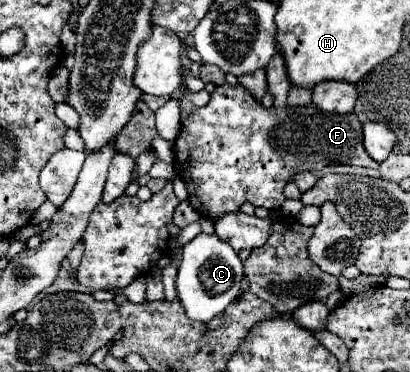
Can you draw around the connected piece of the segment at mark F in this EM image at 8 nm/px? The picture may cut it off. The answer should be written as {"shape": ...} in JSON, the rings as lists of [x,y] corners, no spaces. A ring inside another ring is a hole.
{"shape":[[[240,83],[220,85],[210,95],[210,103],[196,109],[182,121],[182,131],[174,141],[174,169],[178,177],[186,181],[188,201],[194,211],[216,221],[226,213],[238,213],[242,203],[252,203],[254,207],[280,209],[284,203],[284,185],[292,181],[292,175],[300,171],[316,171],[326,165],[356,165],[372,167],[378,163],[366,153],[362,143],[362,123],[354,113],[336,115],[316,109],[316,105],[304,107],[262,107],[252,99],[250,91]]]}

